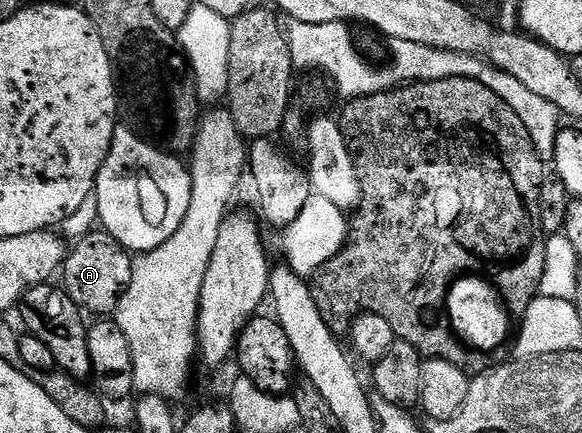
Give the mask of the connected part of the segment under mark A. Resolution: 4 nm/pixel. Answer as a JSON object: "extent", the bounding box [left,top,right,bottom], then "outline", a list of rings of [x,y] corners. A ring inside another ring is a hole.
{"extent":[63,229,134,317],"outline":[[[94,229],[89,235],[76,240],[77,247],[68,252],[63,264],[65,283],[63,289],[80,307],[82,312],[93,317],[109,317],[114,314],[127,289],[131,285],[134,256],[125,250],[125,246],[104,229]]]}

